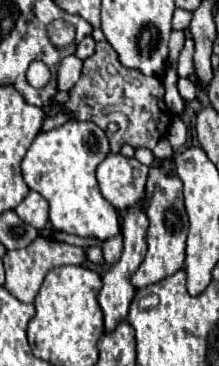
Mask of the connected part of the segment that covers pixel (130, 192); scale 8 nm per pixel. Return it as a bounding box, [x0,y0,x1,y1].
[97,155,149,211]

